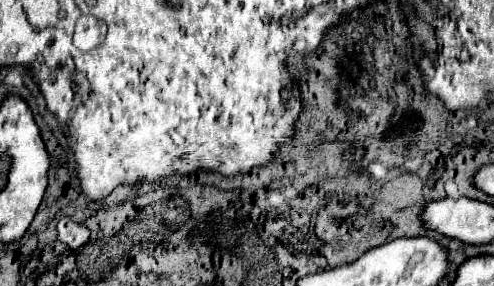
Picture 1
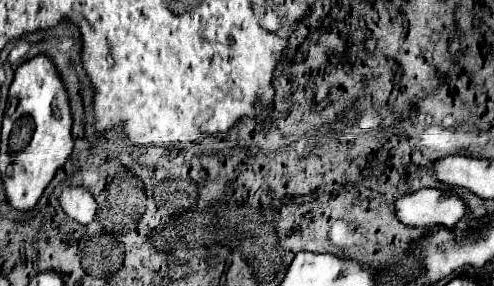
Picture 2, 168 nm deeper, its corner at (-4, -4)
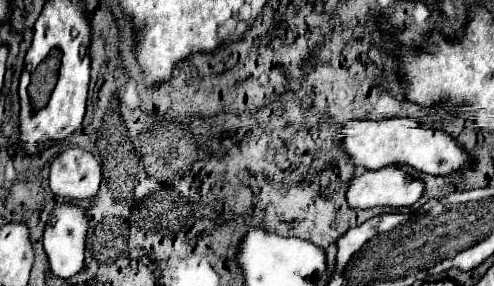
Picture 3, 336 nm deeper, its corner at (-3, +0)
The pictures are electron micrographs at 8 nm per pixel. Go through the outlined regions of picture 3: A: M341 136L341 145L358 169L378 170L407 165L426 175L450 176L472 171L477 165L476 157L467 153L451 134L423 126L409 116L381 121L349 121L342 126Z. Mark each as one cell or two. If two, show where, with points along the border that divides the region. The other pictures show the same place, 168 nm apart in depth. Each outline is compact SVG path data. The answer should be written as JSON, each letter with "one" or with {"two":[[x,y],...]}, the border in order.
{"A":"one"}

